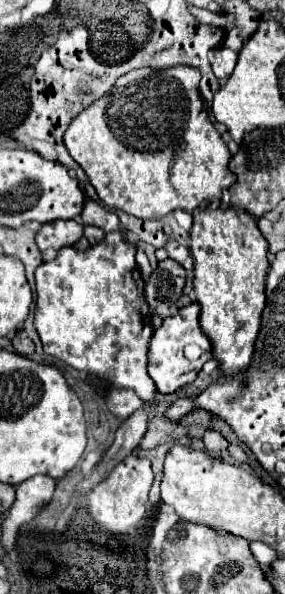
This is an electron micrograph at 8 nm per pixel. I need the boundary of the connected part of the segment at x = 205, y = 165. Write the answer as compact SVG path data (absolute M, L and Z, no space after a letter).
M171 67L171 69L161 69L161 71L153 71L153 69L135 69L123 77L117 79L117 83L113 85L113 89L109 93L105 93L101 99L97 99L93 105L89 105L81 115L77 115L71 125L65 131L65 147L69 149L69 155L81 165L81 169L87 173L91 185L95 187L99 199L115 209L121 209L129 215L135 215L139 219L159 219L165 217L167 213L175 211L175 209L183 209L187 213L193 213L195 209L199 209L203 203L209 201L219 201L223 189L229 189L237 177L233 177L233 173L229 171L229 161L231 161L231 151L229 147L223 143L221 135L215 131L213 123L207 117L207 111L203 107L203 99L199 95L199 71L193 67Z

